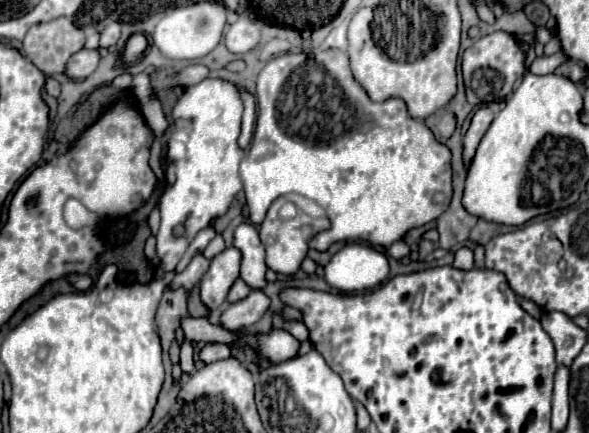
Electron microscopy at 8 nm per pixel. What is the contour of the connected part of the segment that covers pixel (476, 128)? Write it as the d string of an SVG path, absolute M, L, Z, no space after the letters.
M485 105L485 107L479 107L479 109L475 111L475 115L473 115L473 119L471 119L471 125L469 125L467 133L465 133L465 143L463 143L463 147L465 147L465 149L463 149L465 167L469 165L471 157L475 155L475 149L477 149L481 137L485 135L485 131L489 129L493 117L495 117L495 113L493 113L487 105Z

